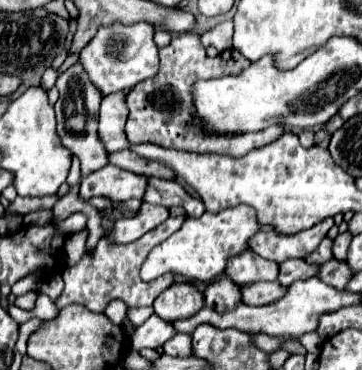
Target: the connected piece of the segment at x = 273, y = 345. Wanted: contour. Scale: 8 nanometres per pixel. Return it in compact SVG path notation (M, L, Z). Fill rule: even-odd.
M252 333L250 339L252 339L252 343L254 343L258 349L262 349L262 351L266 351L266 353L272 353L272 351L276 351L276 349L280 347L280 339L270 337L270 335L266 335L266 333Z

